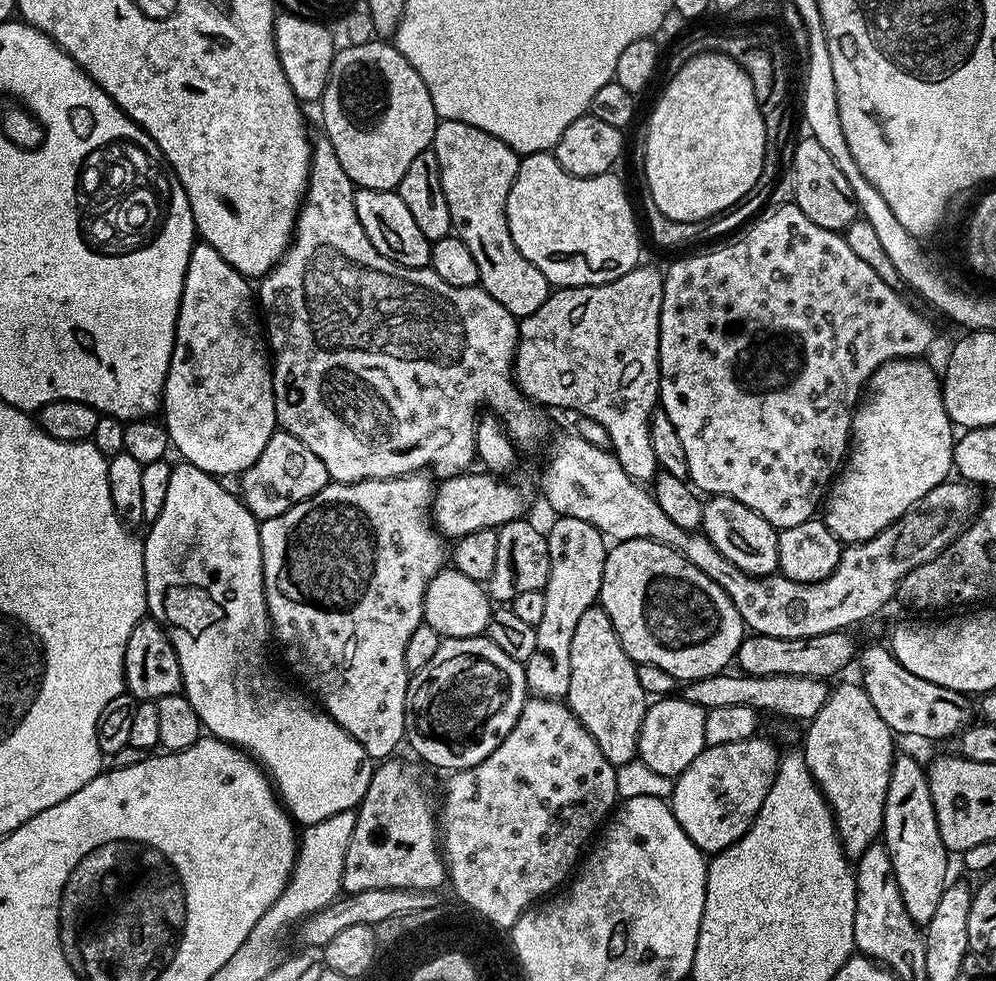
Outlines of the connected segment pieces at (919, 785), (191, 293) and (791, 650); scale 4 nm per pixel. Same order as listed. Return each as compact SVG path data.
M897 755L890 770L890 786L886 790L886 810L884 811L884 831L882 843L887 848L894 862L894 878L898 878L898 890L902 894L902 906L906 906L906 914L915 924L928 924L934 918L934 910L938 910L938 902L942 902L942 894L949 883L948 847L942 842L942 834L938 830L938 818L934 814L934 802L930 798L930 786L925 765L919 764L912 756Z
M197 242L192 246L190 262L186 266L186 278L184 279L184 289L180 299L180 313L176 319L176 345L172 351L172 361L168 367L168 377L164 383L164 398L162 401L162 423L168 430L168 438L173 449L181 452L183 459L187 463L198 466L198 470L209 472L217 478L224 476L239 477L254 462L258 462L258 454L266 450L266 442L278 430L276 423L276 403L274 402L274 390L272 389L272 365L270 363L270 348L266 343L266 332L262 327L261 317L258 315L258 304L254 299L254 288L249 281L214 246L203 242Z
M845 630L842 632L831 632L830 634L818 634L817 636L811 636L810 638L798 638L797 640L787 640L786 638L770 638L769 636L748 634L745 635L744 640L740 644L740 648L736 651L734 664L735 667L740 667L737 669L739 669L739 671L746 676L819 676L821 678L833 678L832 676L838 675L839 672L842 671L852 659L852 663L857 659L858 648L856 652L856 640L851 636L852 634L853 633L851 631Z

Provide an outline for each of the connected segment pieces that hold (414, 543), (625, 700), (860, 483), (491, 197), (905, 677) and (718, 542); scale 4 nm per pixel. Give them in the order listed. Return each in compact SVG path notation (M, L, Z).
M412 472L409 476L359 480L353 484L330 482L317 496L306 498L290 510L260 524L264 597L275 643L276 640L280 643L284 660L292 667L293 674L300 676L299 683L315 697L328 716L334 718L334 722L338 722L338 726L342 726L342 730L346 730L346 734L350 734L350 738L354 738L354 742L358 742L358 746L362 746L362 750L366 750L366 754L376 762L389 759L395 753L392 751L405 739L404 715L410 679L406 666L406 642L410 642L410 634L414 634L414 630L418 630L418 626L424 623L424 595L428 589L428 581L433 580L446 564L446 540L434 527L434 520L430 515L434 499L434 480L432 482L431 479L433 480L433 477L424 472Z
M593 606L578 618L578 626L574 630L574 638L570 641L570 686L566 703L568 709L586 726L590 738L598 742L598 750L606 754L613 766L629 764L638 756L638 734L642 730L642 718L646 718L646 710L650 703L647 692L642 690L642 682L638 682L637 663L631 660L614 630L614 622L606 614L606 610Z
M924 358L887 360L868 379L866 395L852 418L850 451L846 463L828 489L826 503L822 508L824 525L845 545L865 544L886 530L886 526L902 518L902 514L906 514L906 510L930 494L930 490L945 483L953 471L954 425L946 414L941 377L937 369L935 372L926 361Z
M440 120L434 130L430 151L438 158L442 174L442 194L450 206L452 232L466 242L474 262L478 262L479 287L484 288L510 314L523 318L534 314L550 295L548 279L514 246L506 218L510 186L518 174L521 157L506 142L457 120Z
M870 645L865 652L863 649L858 664L864 667L862 684L868 689L870 702L874 702L878 714L882 714L882 722L886 722L897 737L921 736L924 740L943 742L973 723L974 704L968 701L971 699L965 693L946 686L934 686L934 682L926 682L926 678L918 678L918 674L910 674L906 666L892 657L891 647Z
M714 496L705 503L702 532L719 552L743 572L767 578L780 567L777 529L766 522L762 514L754 514L750 506L742 506L742 502L734 498Z

